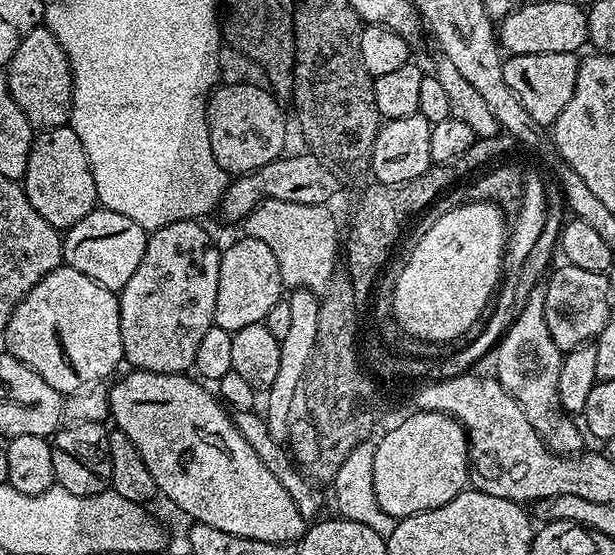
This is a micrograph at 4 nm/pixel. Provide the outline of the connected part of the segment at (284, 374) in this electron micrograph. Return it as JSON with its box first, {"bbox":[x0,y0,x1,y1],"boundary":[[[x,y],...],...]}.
{"bbox":[265,288,319,443],"boundary":[[[292,288],[286,298],[291,312],[291,325],[289,335],[279,341],[281,347],[281,367],[277,371],[277,379],[273,379],[271,388],[266,390],[267,413],[265,420],[269,431],[275,440],[283,443],[287,440],[287,421],[289,407],[293,404],[293,394],[303,381],[305,371],[309,367],[309,359],[313,355],[313,347],[317,343],[317,311],[319,310],[319,297],[308,289]]]}

